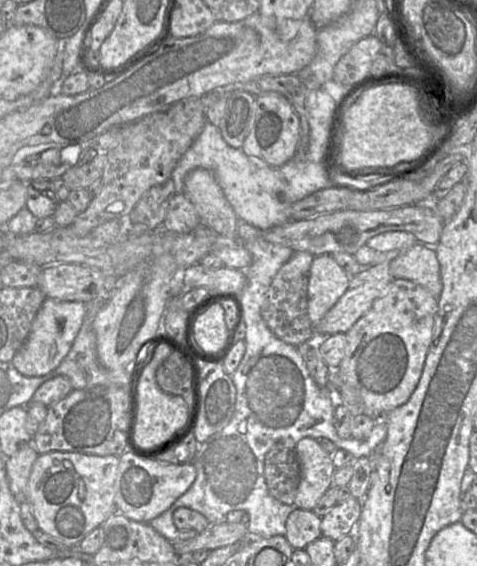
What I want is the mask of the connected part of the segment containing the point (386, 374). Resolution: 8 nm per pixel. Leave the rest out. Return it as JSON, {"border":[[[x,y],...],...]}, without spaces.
{"border":[[[394,279],[385,294],[346,333],[346,353],[338,366],[345,381],[356,389],[363,403],[363,414],[378,422],[382,416],[405,404],[421,378],[428,349],[432,342],[438,299],[423,286],[407,280]]]}

